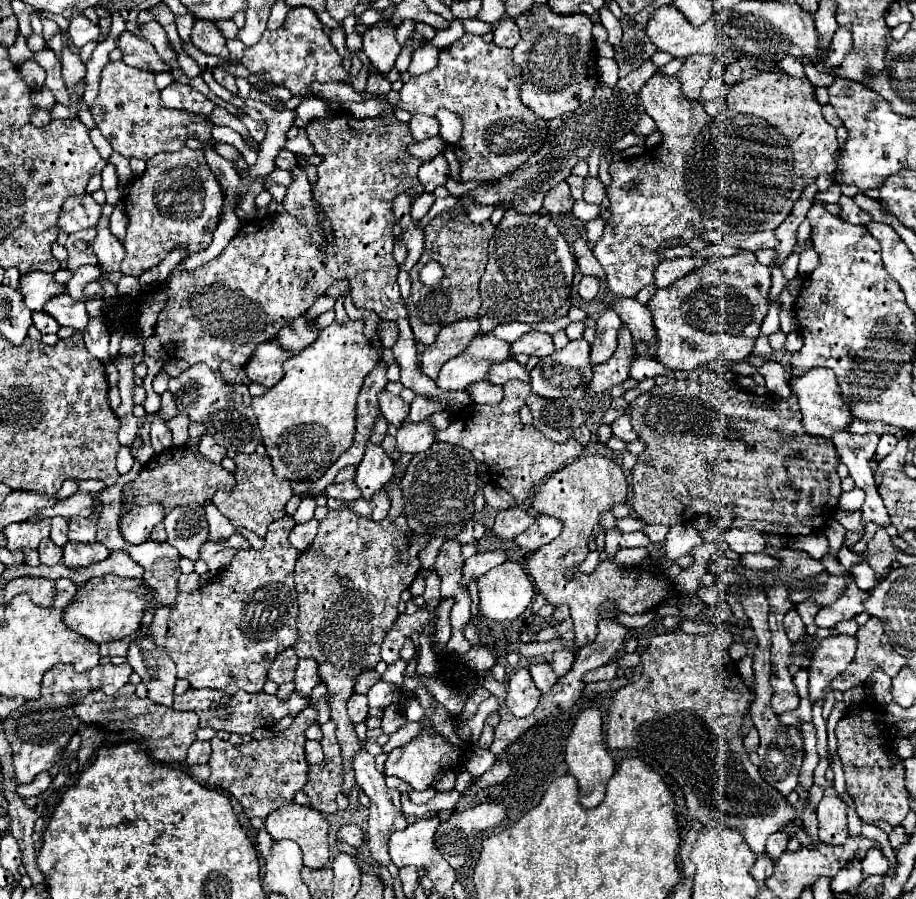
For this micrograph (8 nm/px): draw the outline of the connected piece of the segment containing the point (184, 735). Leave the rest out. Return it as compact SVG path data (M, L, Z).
M128 684L116 692L116 696L106 696L104 692L92 692L86 694L76 706L76 714L82 722L104 726L106 730L134 730L138 732L150 746L150 754L156 762L172 764L172 762L184 762L190 744L196 740L198 730L198 716L192 712L178 712L174 708L164 708L160 704L154 704L148 698L138 698L134 694L134 686Z

